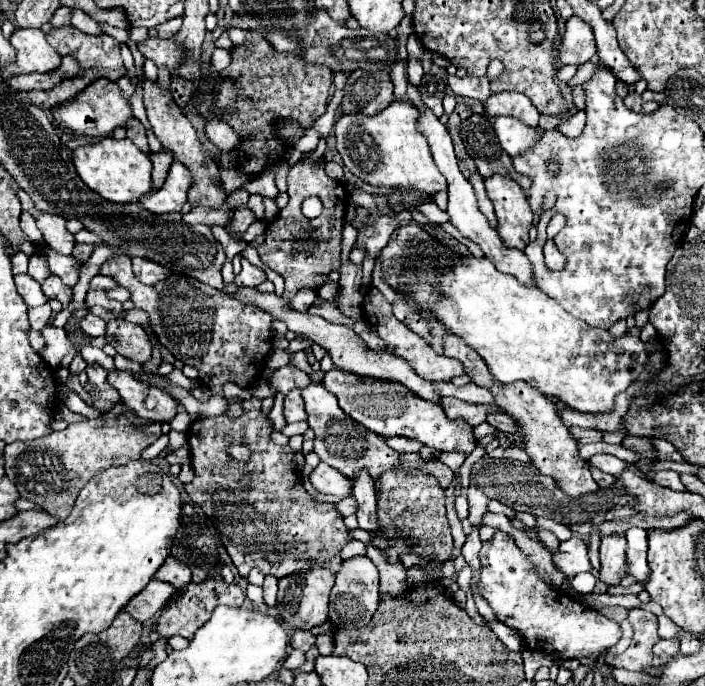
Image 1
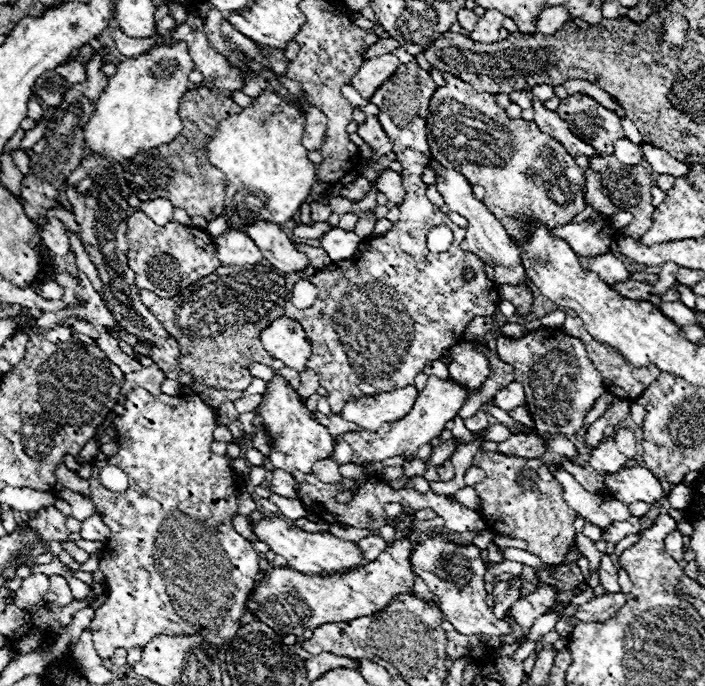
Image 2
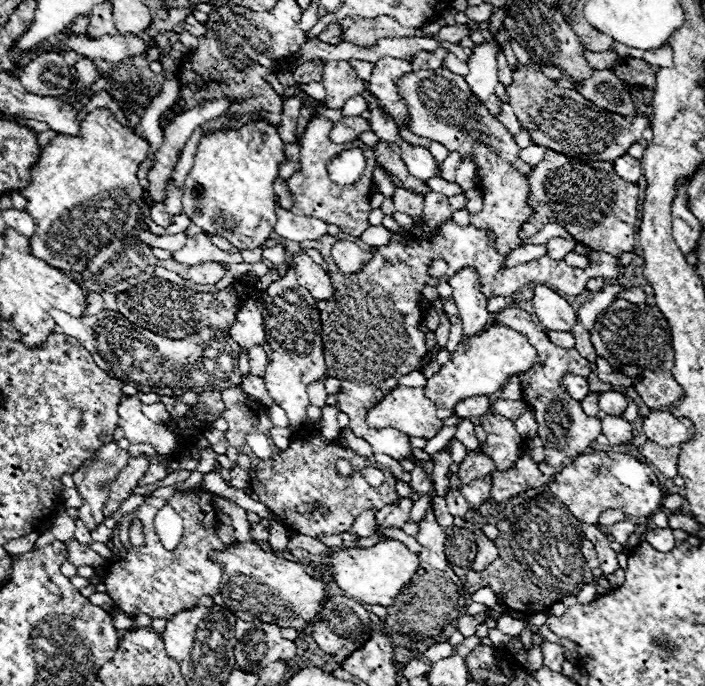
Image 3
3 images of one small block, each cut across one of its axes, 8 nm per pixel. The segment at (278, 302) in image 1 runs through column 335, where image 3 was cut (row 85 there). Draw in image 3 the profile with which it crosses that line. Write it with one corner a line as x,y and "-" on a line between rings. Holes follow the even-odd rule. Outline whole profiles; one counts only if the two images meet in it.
326,62
322,84
328,92
324,104
330,110
340,110
348,98
362,94
366,88
364,80
356,76
354,68
348,62

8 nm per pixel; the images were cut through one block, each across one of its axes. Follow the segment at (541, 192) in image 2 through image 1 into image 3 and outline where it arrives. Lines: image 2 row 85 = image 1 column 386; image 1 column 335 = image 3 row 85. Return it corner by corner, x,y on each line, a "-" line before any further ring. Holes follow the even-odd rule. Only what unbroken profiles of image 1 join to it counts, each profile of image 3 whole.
434,70
410,72
398,80
398,94
406,102
410,110
408,130
416,136
434,140
444,144
450,152
460,152
460,156
474,154
478,160
478,176
480,190
484,194
482,212
474,214
470,224
476,228
490,228
496,232
496,252
502,256
510,254
518,244
520,224
532,214
532,208
526,204
528,182
522,178
524,172
530,172
532,166
518,158
520,148
516,146
510,132
498,122
498,118
490,116
484,104
476,102
474,94
468,90
468,84
462,76
452,74
448,70
448,78
436,74

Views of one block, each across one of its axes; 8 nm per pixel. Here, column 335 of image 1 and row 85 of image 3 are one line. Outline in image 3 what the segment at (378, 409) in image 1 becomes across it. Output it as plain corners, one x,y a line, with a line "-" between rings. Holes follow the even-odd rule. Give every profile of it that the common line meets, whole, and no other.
386,56
374,64
372,78
368,80
368,90
380,100
384,112
388,112
398,122
398,126
402,126
408,118
408,108
396,92
396,80
408,72
412,72
410,62

